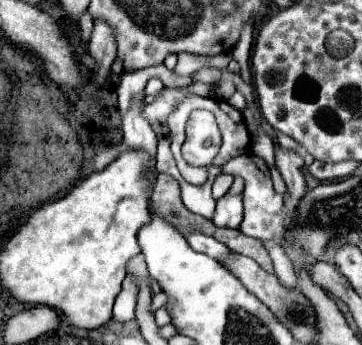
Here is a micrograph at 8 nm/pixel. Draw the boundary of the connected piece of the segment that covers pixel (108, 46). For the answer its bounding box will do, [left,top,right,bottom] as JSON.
[88,20,116,84]

